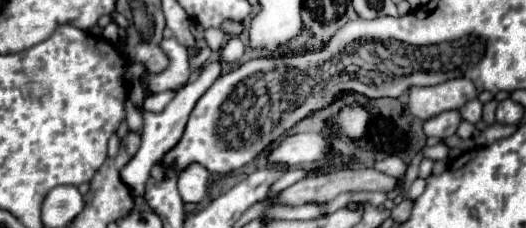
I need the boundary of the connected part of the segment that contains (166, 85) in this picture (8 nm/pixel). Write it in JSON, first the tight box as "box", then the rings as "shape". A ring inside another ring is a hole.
{"box":[139,37,189,93],"shape":[[[173,37],[171,39],[163,39],[159,45],[169,57],[169,67],[163,73],[159,73],[159,75],[151,75],[151,77],[143,75],[143,77],[139,77],[141,85],[145,89],[149,89],[151,93],[169,91],[169,89],[175,89],[175,87],[185,85],[189,81],[187,49]]]}

